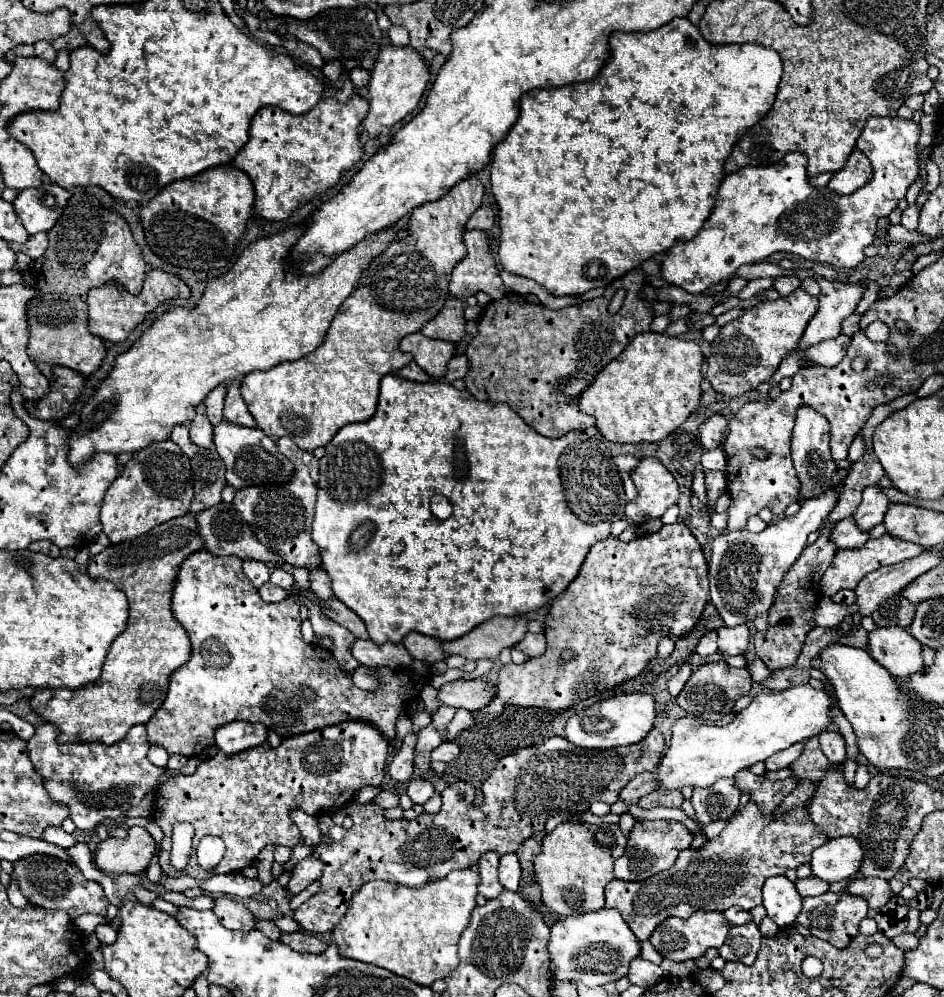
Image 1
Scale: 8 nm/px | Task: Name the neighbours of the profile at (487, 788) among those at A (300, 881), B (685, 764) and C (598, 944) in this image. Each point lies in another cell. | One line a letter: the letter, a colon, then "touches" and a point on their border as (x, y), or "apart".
A: touches (323, 865)
B: touches (660, 760)
C: apart

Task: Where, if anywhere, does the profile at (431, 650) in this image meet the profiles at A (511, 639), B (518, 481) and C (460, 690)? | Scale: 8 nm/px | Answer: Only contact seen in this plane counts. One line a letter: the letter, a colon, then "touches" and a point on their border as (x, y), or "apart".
A: touches (442, 648)
B: touches (421, 634)
C: apart

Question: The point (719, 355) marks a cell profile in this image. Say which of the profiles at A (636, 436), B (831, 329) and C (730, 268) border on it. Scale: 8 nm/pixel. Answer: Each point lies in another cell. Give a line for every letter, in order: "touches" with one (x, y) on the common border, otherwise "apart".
A: touches (703, 368)
B: touches (809, 321)
C: apart

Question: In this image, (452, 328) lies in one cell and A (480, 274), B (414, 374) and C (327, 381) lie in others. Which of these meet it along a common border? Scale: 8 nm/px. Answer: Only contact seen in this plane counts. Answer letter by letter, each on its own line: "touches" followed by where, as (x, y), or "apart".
A: touches (457, 297)
B: apart
C: touches (435, 316)

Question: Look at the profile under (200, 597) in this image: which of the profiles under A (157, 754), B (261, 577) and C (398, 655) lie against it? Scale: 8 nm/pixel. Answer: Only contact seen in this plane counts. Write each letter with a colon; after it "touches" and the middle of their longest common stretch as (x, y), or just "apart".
A: touches (163, 748)
B: touches (247, 576)
C: touches (392, 667)

